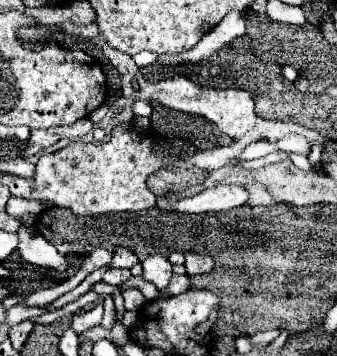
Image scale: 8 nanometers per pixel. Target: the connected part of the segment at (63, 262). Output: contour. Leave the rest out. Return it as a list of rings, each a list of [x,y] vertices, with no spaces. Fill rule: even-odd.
[[[22,227],[18,231],[18,235],[20,235],[18,251],[28,263],[38,265],[38,267],[48,267],[48,269],[54,269],[54,271],[66,271],[70,267],[68,259],[64,255],[60,255],[56,251],[56,247],[52,243],[48,243],[36,231]]]

